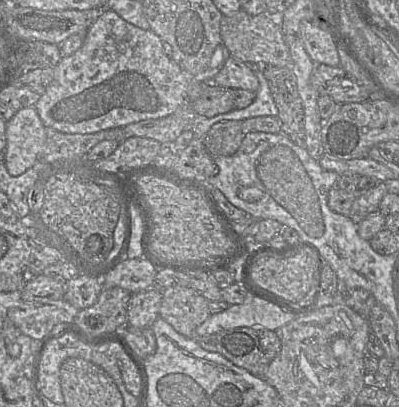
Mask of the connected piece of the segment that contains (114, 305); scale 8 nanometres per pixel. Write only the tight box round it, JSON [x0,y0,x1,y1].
[71,287,130,340]

